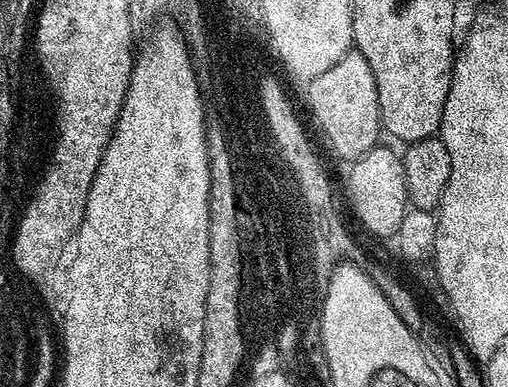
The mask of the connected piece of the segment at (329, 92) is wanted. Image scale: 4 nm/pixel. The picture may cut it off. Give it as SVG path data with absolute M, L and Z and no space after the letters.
M349 51L348 55L334 62L326 74L318 74L318 78L307 81L308 104L312 107L312 116L320 123L328 144L347 162L355 162L365 156L369 150L377 147L379 136L382 136L380 123L380 107L378 106L378 86L374 82L374 74L370 70L370 62L358 51Z

